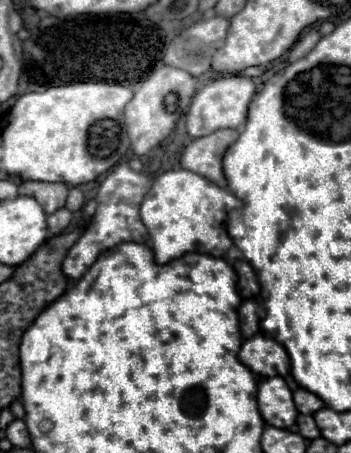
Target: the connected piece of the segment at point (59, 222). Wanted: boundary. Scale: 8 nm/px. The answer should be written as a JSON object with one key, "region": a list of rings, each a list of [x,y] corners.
{"region":[[[60,208],[48,216],[48,232],[54,236],[62,234],[70,226],[70,222],[72,222],[72,212],[68,212],[66,208]]]}

